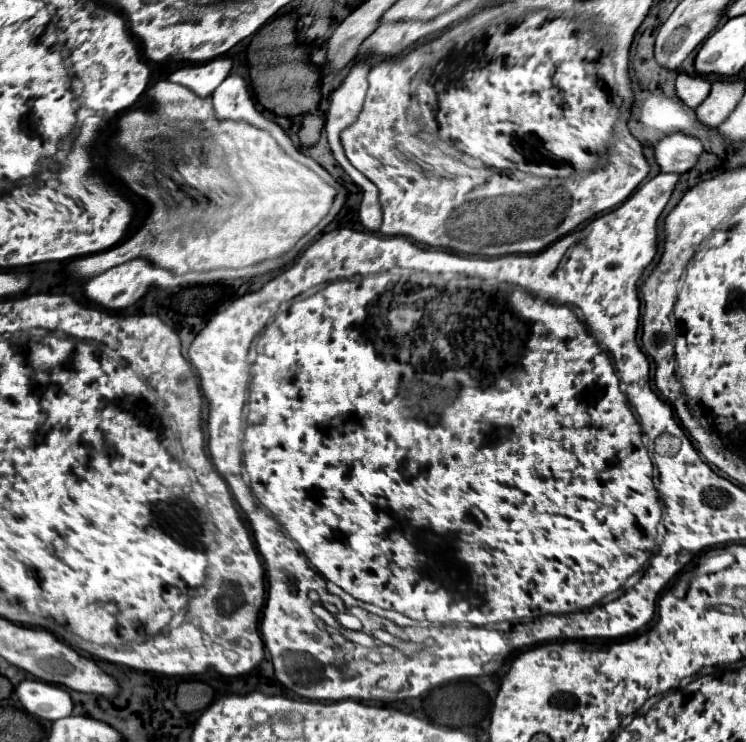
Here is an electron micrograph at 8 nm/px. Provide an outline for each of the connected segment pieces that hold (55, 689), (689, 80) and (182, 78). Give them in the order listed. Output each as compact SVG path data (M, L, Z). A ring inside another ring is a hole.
M24 679L16 685L14 695L26 713L42 721L58 721L70 717L74 711L74 701L64 687L38 679Z
M684 71L678 73L676 93L688 107L696 109L708 97L708 91L710 91L710 81L706 77L702 77L702 75L688 75Z
M220 57L220 59L212 59L208 63L180 67L174 73L170 73L166 79L192 89L200 97L206 97L228 77L230 69L232 69L232 59Z

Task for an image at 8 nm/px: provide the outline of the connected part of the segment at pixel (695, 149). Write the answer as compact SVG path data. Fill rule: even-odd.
M672 133L666 135L656 145L654 153L656 153L656 163L664 173L668 171L686 173L698 163L698 157L704 153L704 145L698 137L686 133Z

